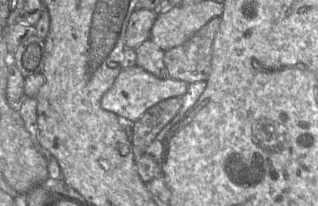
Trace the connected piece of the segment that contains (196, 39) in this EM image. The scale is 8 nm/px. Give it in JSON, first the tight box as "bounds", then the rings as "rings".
{"bounds":[165,18,221,84],"rings":[[[221,18],[211,19],[183,44],[165,51],[167,77],[188,84],[205,81],[211,73],[212,47]]]}

